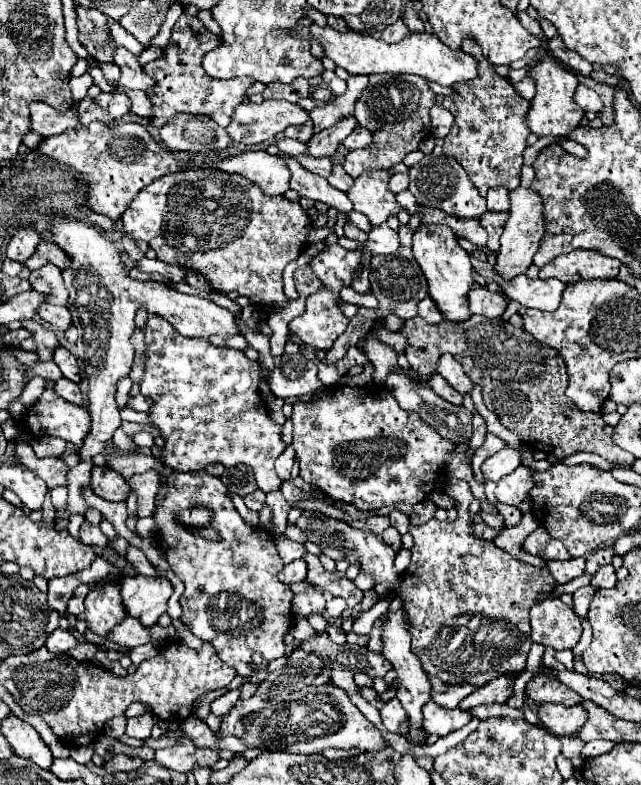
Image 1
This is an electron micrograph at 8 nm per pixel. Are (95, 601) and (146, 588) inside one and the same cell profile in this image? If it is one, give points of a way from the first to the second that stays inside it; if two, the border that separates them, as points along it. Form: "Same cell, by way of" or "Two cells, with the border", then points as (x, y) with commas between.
Two cells, with the border (118, 581), (120, 583), (120, 594), (122, 597), (122, 602), (125, 606), (125, 611), (127, 612), (127, 616)

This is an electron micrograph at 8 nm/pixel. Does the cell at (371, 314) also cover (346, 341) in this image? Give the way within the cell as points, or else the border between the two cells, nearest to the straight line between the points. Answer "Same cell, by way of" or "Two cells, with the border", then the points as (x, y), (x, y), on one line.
Same cell, by way of (359, 329)

